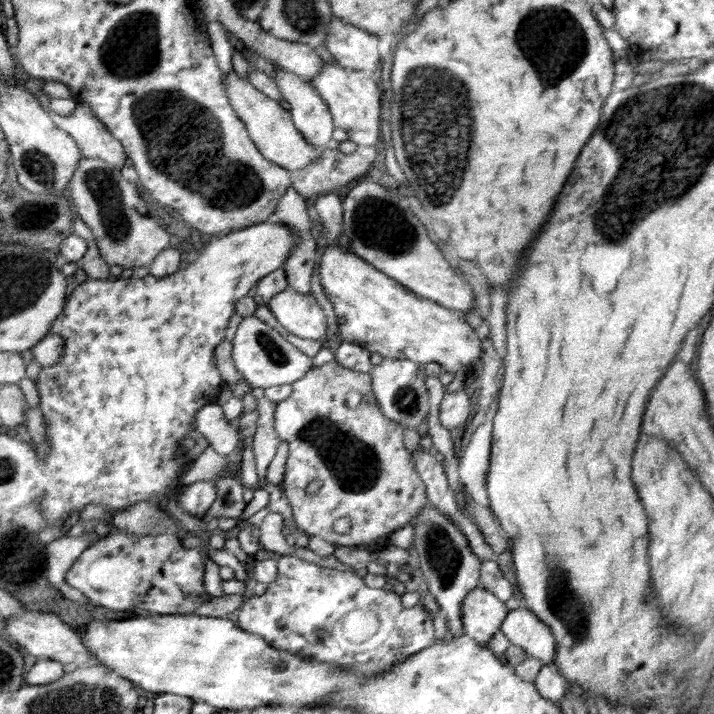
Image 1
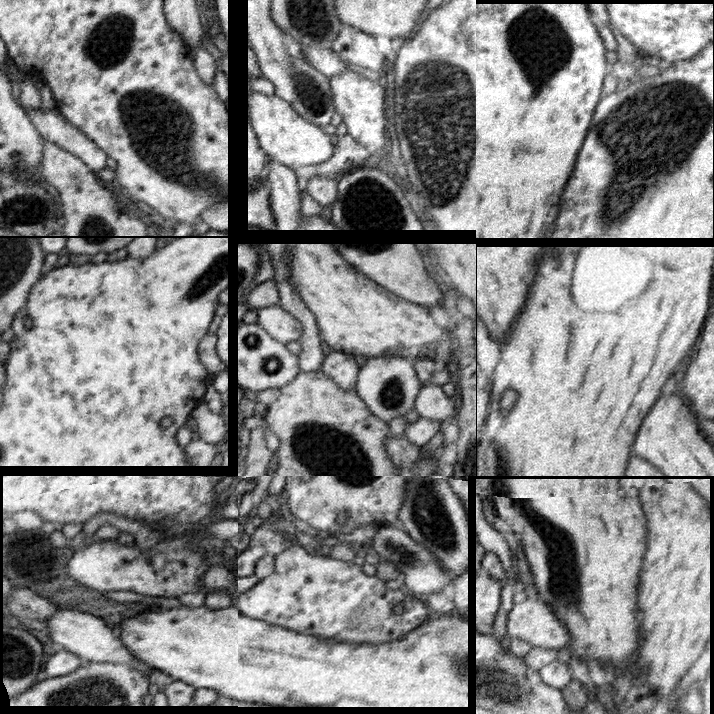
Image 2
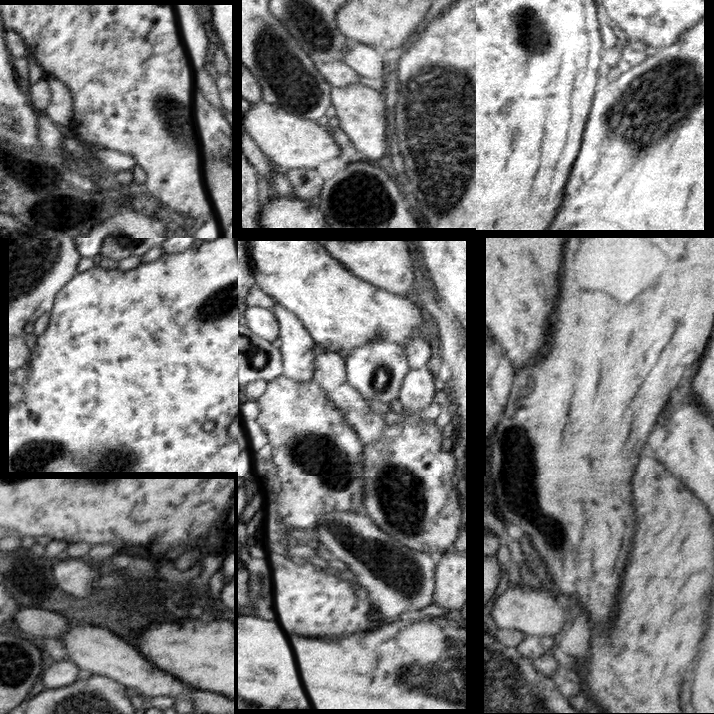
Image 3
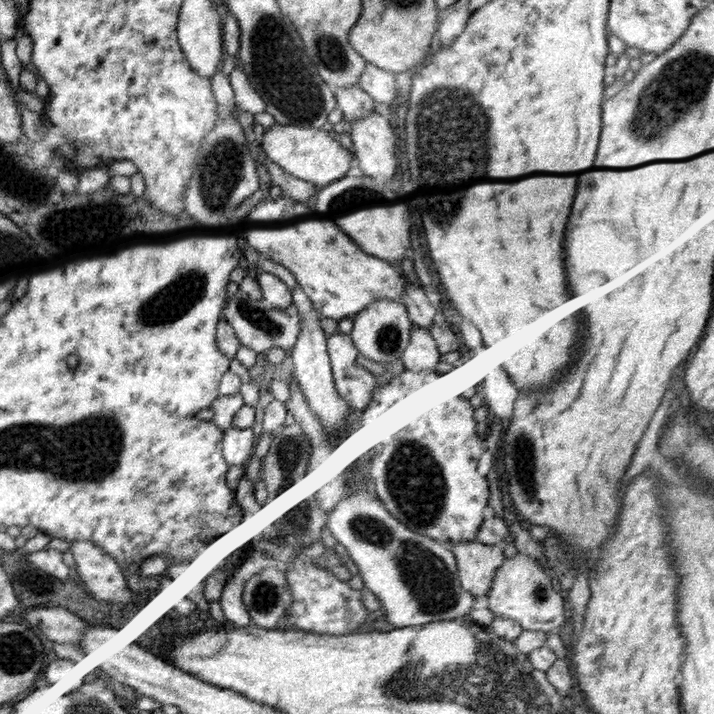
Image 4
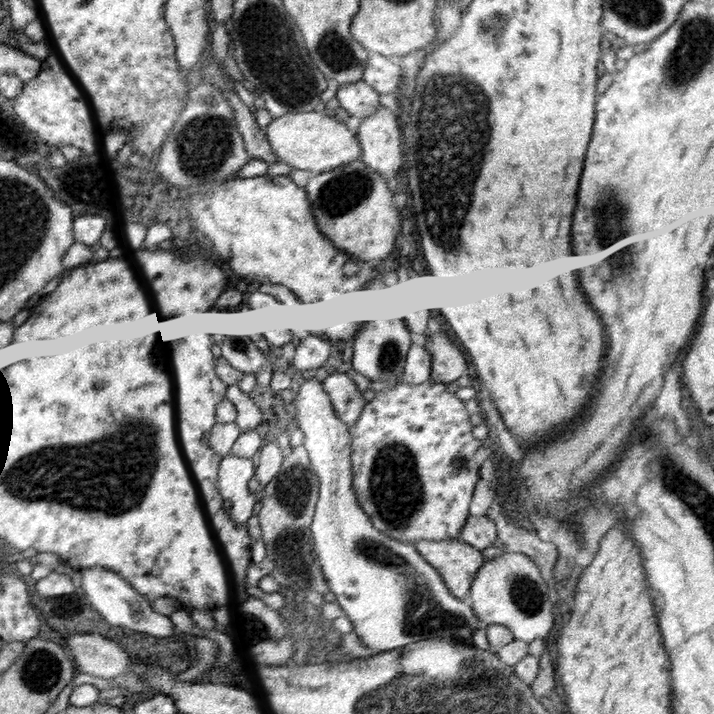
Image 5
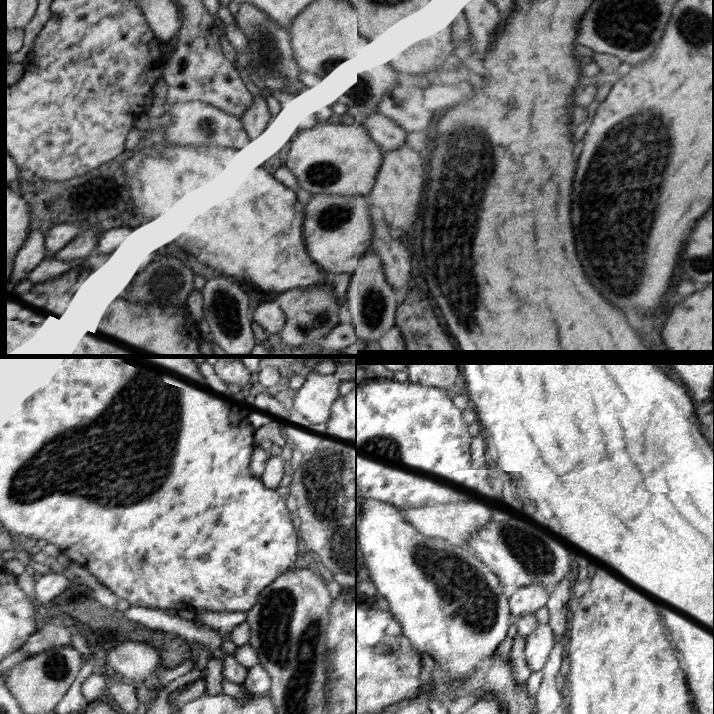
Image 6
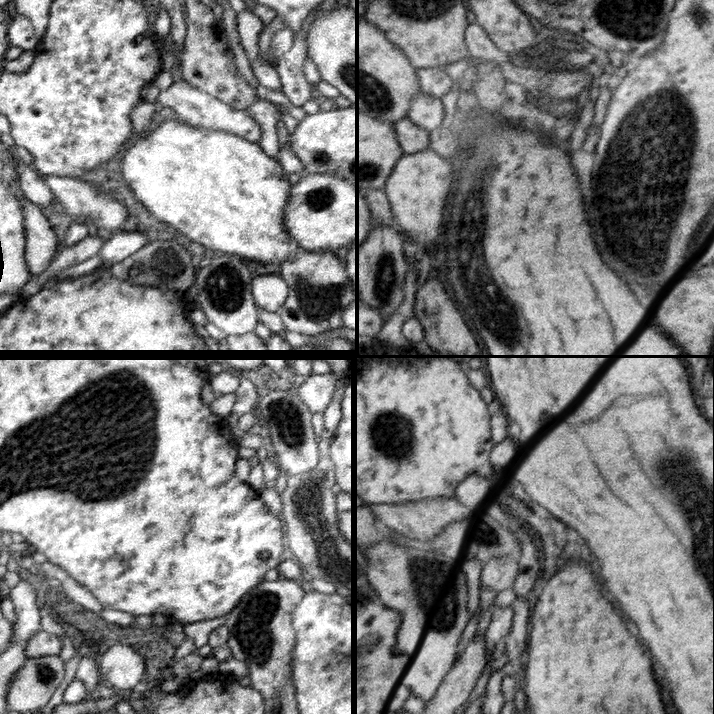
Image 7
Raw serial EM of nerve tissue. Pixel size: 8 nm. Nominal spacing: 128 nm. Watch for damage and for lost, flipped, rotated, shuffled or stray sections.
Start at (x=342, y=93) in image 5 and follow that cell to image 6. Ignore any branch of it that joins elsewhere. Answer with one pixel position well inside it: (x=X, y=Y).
(x=390, y=136)

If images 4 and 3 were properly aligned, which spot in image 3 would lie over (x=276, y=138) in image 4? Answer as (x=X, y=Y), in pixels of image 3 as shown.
(x=270, y=126)

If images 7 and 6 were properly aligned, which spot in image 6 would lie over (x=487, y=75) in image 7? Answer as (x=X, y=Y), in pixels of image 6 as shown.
(x=476, y=79)

